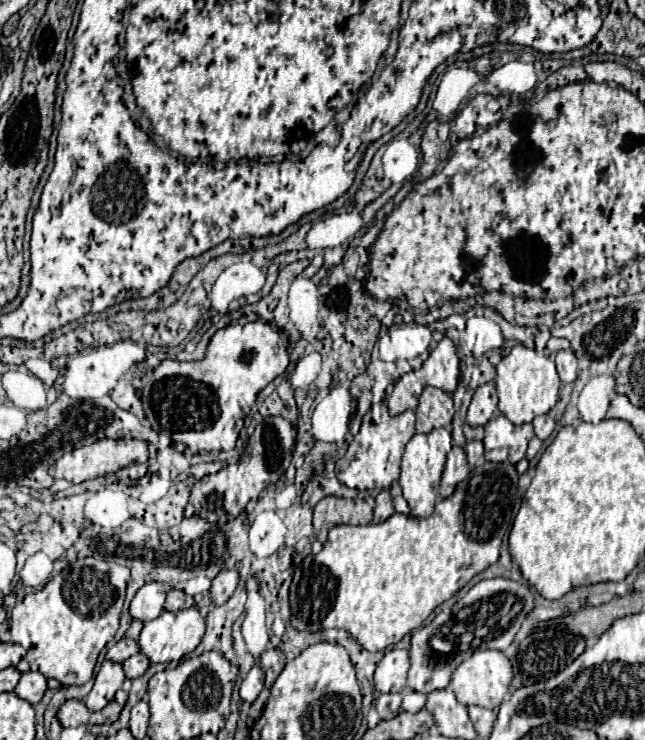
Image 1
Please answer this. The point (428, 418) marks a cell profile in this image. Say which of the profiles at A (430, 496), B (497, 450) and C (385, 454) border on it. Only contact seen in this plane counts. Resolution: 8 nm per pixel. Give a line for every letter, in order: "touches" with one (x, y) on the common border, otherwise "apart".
A: touches (432, 429)
B: apart
C: touches (414, 421)

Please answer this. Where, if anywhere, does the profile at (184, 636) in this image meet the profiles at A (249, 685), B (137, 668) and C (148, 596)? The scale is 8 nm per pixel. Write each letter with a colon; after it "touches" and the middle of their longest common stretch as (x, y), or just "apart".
A: apart
B: touches (146, 655)
C: touches (156, 617)

